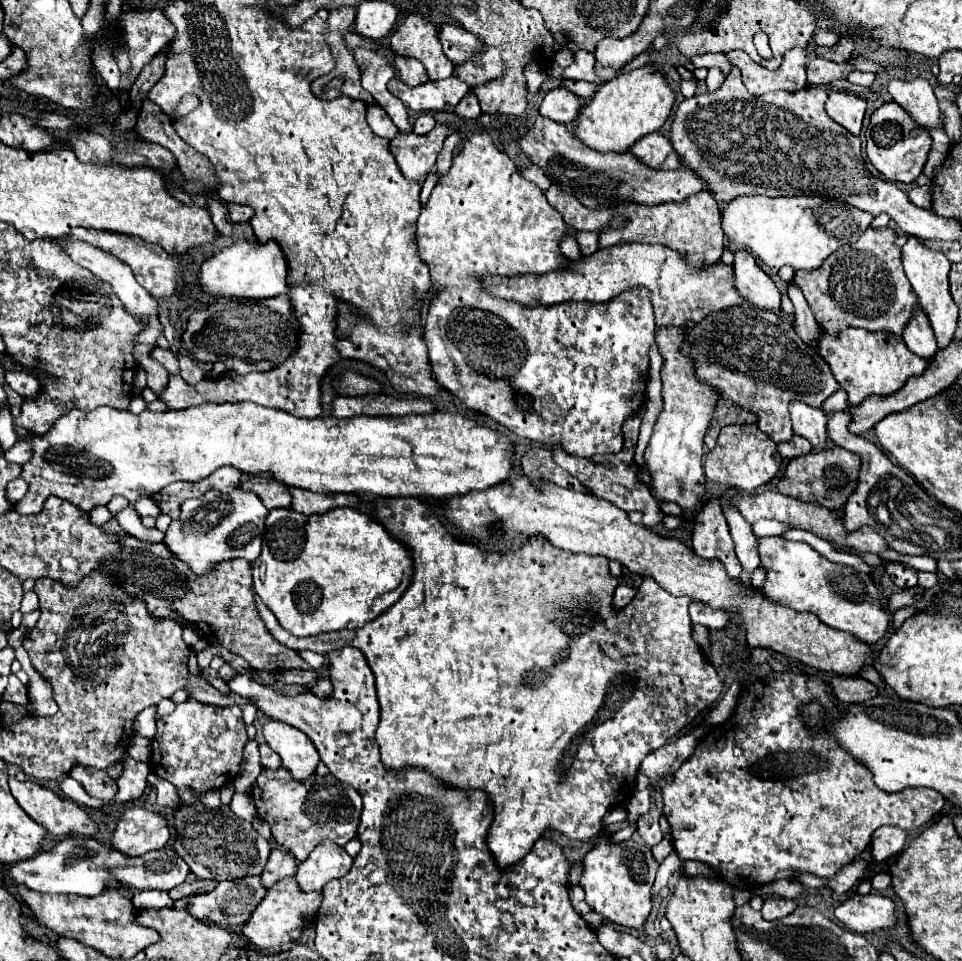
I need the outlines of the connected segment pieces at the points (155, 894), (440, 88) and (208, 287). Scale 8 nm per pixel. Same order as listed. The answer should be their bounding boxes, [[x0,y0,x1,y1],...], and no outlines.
[[133,891,173,907],[387,75,469,111],[197,239,287,299]]

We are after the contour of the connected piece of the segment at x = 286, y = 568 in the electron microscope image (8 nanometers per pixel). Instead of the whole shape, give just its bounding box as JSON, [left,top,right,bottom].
[253,507,413,637]

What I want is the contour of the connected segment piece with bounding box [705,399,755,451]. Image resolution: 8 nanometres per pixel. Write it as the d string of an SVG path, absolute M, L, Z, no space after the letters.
M721 399L715 407L715 419L711 421L711 427L705 435L705 447L711 451L715 447L719 431L725 425L733 425L733 423L755 423L755 415L749 415L747 411L743 411L741 407L737 407L727 399Z

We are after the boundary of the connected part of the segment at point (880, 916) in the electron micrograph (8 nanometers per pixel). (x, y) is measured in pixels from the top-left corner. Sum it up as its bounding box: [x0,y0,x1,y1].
[835,893,895,933]

